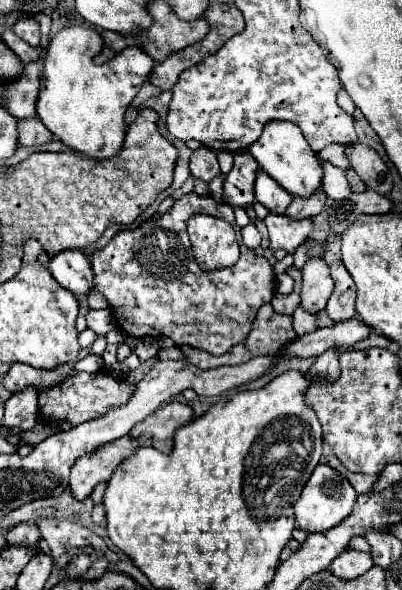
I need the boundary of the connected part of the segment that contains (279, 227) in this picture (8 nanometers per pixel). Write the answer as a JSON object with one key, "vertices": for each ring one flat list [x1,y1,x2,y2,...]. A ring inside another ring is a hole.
{"vertices":[[268,212,268,216,264,218,266,226,268,226,268,234,270,234,270,248,272,250,286,250,286,252,294,252,314,230,314,222,312,218,290,218,286,214,278,216,274,212]]}

